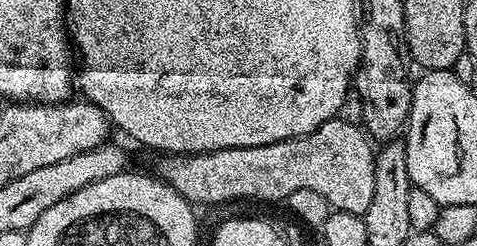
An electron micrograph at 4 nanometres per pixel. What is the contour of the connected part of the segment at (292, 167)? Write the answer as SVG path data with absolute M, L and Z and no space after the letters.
M341 120L326 121L321 123L321 127L317 127L313 131L309 131L309 135L301 135L293 139L285 139L277 143L269 143L261 147L233 147L232 149L215 149L211 153L169 153L160 156L159 162L156 163L154 172L159 180L165 182L173 191L177 191L181 196L190 201L192 206L199 205L223 205L226 201L239 201L244 197L247 201L279 201L286 202L289 195L293 195L293 191L317 191L317 195L321 195L331 204L332 210L340 209L341 211L349 211L350 213L362 214L369 211L369 203L373 203L373 171L375 170L376 150L373 148L372 138L368 137L366 132L360 126L353 123L345 123Z

